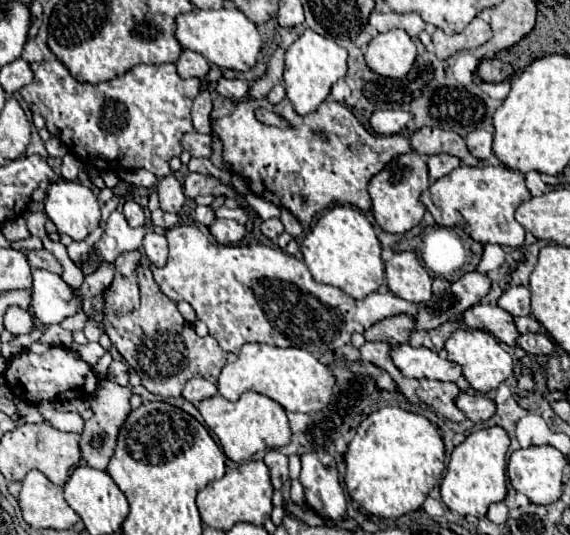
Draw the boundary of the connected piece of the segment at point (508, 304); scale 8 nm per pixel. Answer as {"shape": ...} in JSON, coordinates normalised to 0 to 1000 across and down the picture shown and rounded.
{"shape":[[[896,535],[893,542],[882,546],[882,553],[872,561],[872,568],[889,579],[896,591],[928,591],[932,572],[928,572],[928,538],[925,535]]]}

